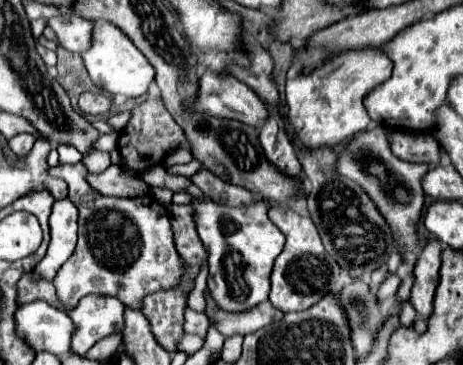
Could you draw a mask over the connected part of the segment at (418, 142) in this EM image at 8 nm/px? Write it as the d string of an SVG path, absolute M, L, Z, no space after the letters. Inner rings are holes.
M396 131L390 137L390 145L392 145L392 151L396 157L410 161L410 163L428 163L428 165L436 167L442 161L442 155L438 153L440 147L436 149L434 137L430 137L426 133L412 137L402 131Z

